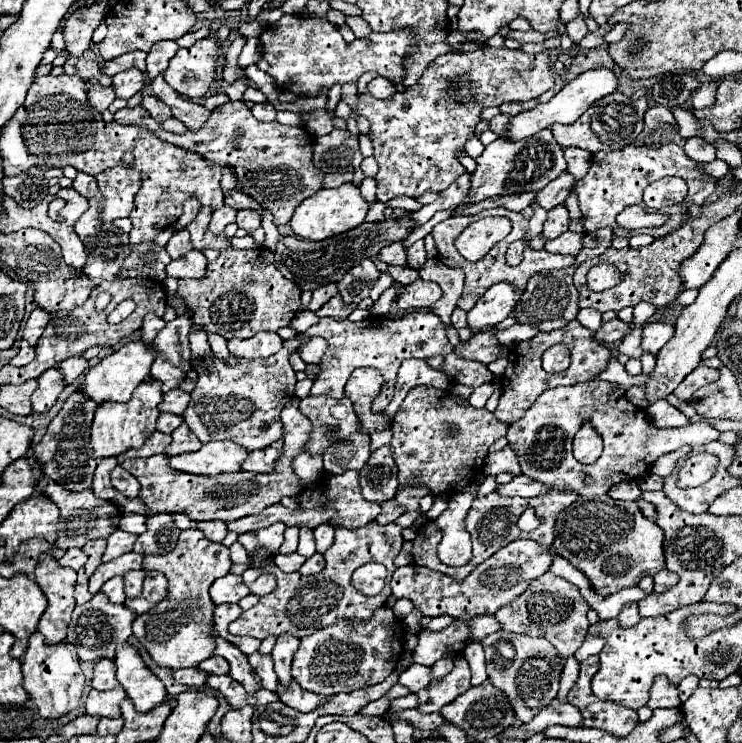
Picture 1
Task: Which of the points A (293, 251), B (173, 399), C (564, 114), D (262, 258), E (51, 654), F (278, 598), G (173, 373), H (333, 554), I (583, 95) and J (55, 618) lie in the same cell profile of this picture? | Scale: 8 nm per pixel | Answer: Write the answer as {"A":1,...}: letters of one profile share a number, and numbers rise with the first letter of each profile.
{"A":1,"B":2,"C":3,"D":4,"E":5,"F":6,"G":7,"H":6,"I":3,"J":8}

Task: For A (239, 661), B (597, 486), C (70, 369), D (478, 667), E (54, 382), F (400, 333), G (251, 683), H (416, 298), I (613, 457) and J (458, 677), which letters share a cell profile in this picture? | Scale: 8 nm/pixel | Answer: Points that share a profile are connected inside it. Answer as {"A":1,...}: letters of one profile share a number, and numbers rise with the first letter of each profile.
{"A":1,"B":2,"C":3,"D":4,"E":5,"F":6,"G":1,"H":7,"I":2,"J":8}

